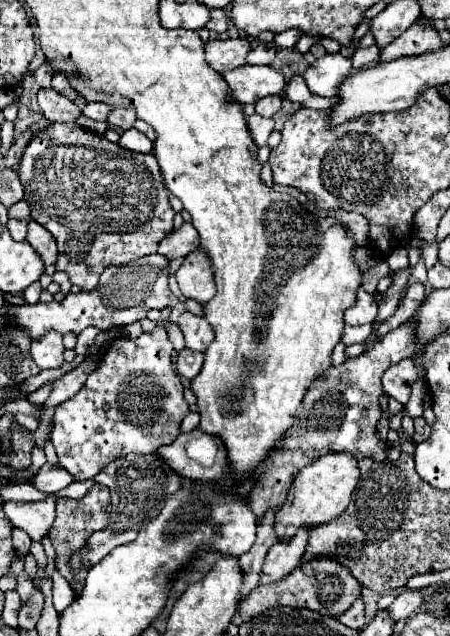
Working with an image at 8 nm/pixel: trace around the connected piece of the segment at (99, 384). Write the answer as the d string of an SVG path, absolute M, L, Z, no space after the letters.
M162 320L156 322L154 332L142 332L136 340L114 338L110 348L102 354L96 372L88 376L84 388L72 396L72 400L56 406L50 440L56 448L60 466L66 468L76 480L94 478L100 468L120 456L126 456L128 452L154 452L176 440L180 434L180 422L190 412L190 406L182 396L184 386L172 368L172 350L174 346L168 338L166 322Z

